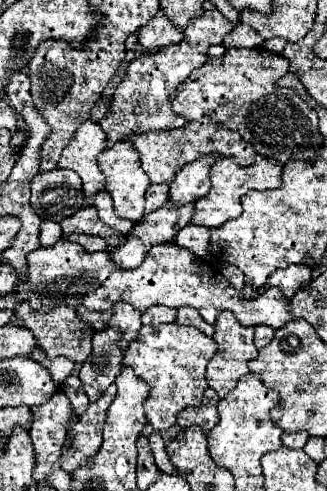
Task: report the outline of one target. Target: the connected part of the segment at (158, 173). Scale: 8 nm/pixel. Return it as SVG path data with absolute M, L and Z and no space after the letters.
M203 116L201 120L187 122L185 128L163 130L163 132L143 132L143 134L133 134L125 140L129 140L141 154L141 166L153 184L171 184L175 174L185 164L195 162L197 158L207 154L213 154L217 158L237 158L237 164L241 168L251 166L255 162L255 150L249 142L241 140L241 136L235 130L227 130L227 128L221 128L219 124L213 124L207 116Z

